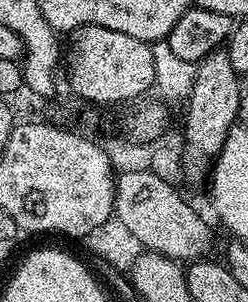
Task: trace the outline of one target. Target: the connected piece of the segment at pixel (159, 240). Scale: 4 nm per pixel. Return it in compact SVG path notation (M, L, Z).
M150 170L122 172L115 180L113 210L119 222L135 234L142 249L158 252L178 262L206 259L213 248L209 224L180 196L178 189L163 182Z

